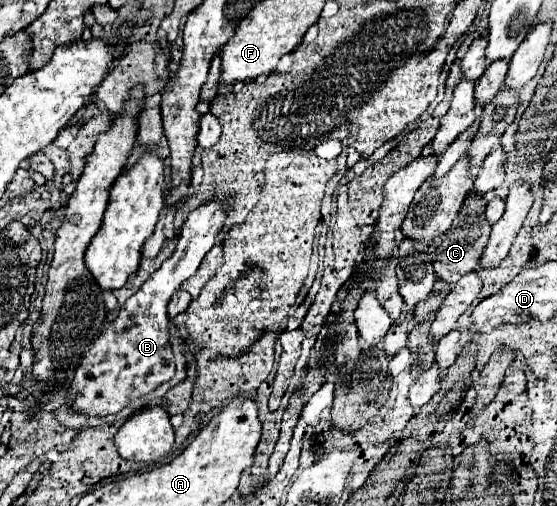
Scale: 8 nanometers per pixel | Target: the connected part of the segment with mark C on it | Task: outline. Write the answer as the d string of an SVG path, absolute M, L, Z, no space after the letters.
M472 214L472 216L456 216L454 222L450 224L450 228L432 240L432 244L428 246L430 252L430 260L434 264L434 272L438 276L438 280L442 282L458 282L462 276L466 276L468 272L472 272L480 260L480 254L488 242L488 234L490 234L490 224L486 222L484 214Z

